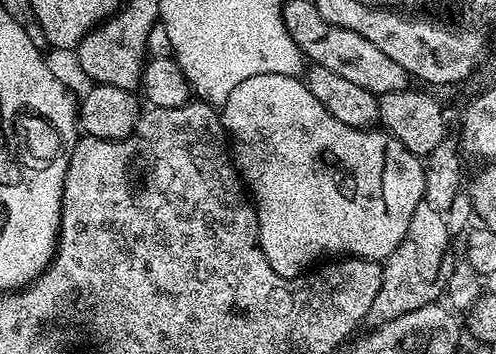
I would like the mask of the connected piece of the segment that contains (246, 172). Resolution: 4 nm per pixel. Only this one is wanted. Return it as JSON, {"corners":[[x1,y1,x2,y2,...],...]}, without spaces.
{"corners":[[253,75,253,79,245,79,245,83,237,83,237,87,233,87,233,91,229,91,229,95,223,101,221,116,223,128,227,130,229,149,233,154,235,167,253,198,255,214,259,220,261,249,265,251,265,259,269,259,269,267,273,267,273,271,277,271,277,275,301,277,316,263,322,262,324,259,339,259,344,255,364,261,382,262,388,255,395,253,397,247,407,237,413,213,417,211,417,205,423,198,427,171,424,162,420,158,414,157,393,134,379,127,358,129,341,123,341,119,337,119,325,106,317,103,313,91,309,91,306,80,289,75]]}

